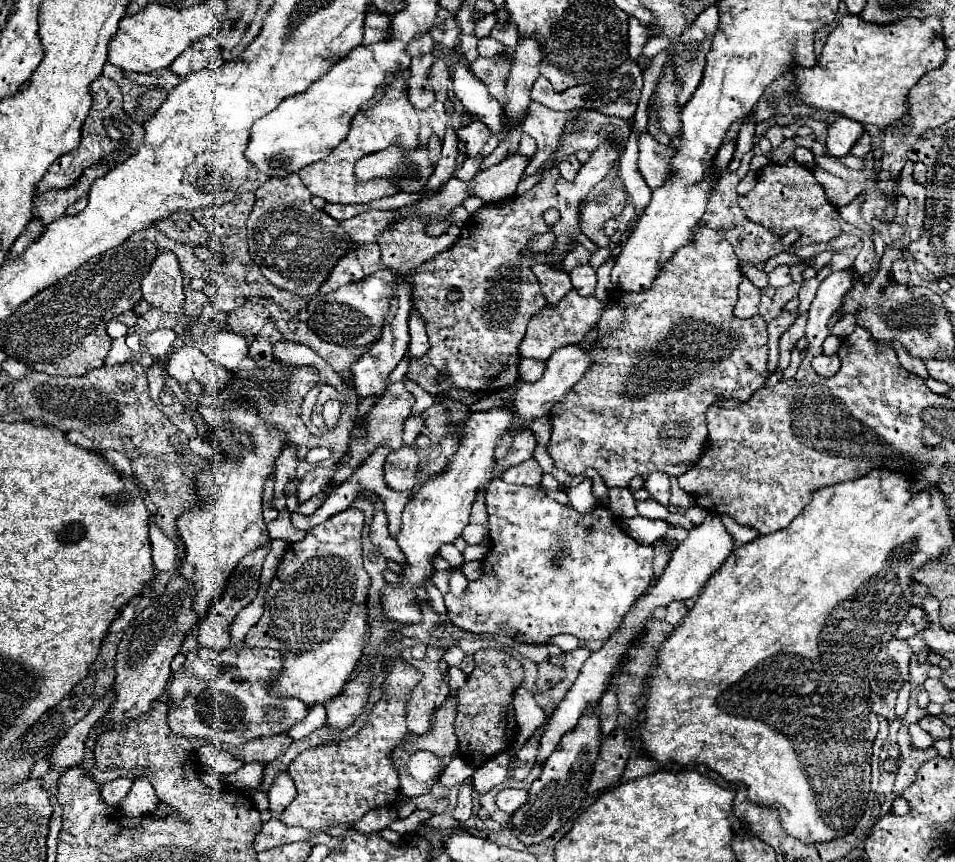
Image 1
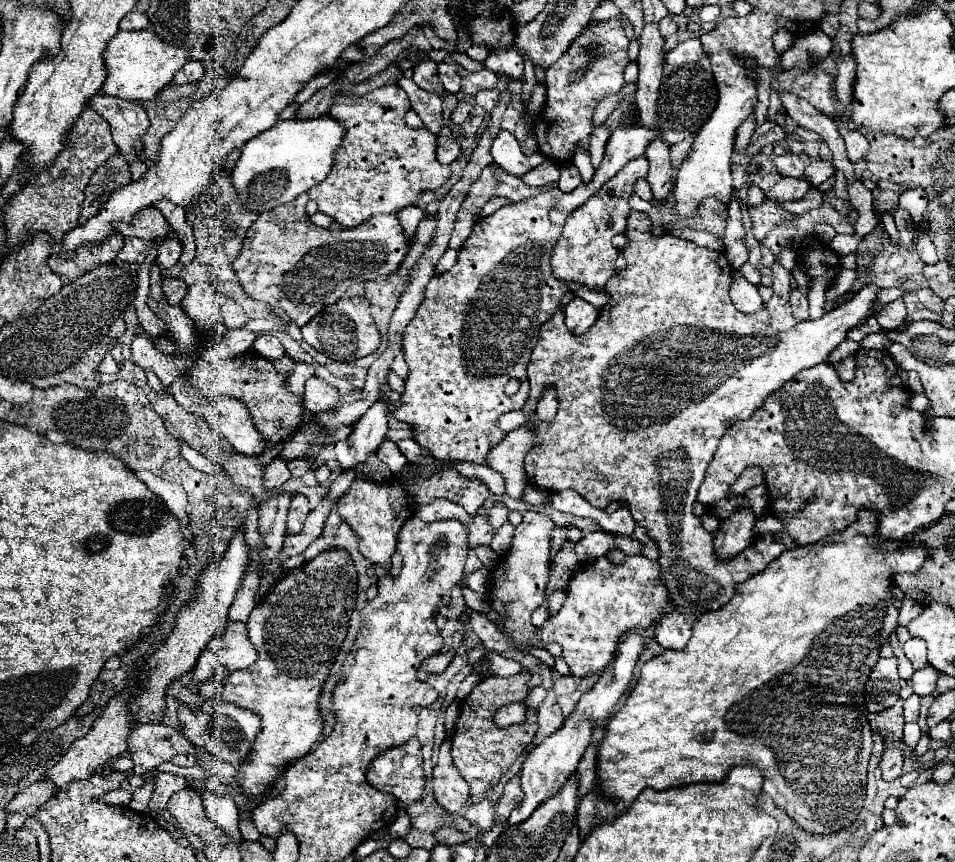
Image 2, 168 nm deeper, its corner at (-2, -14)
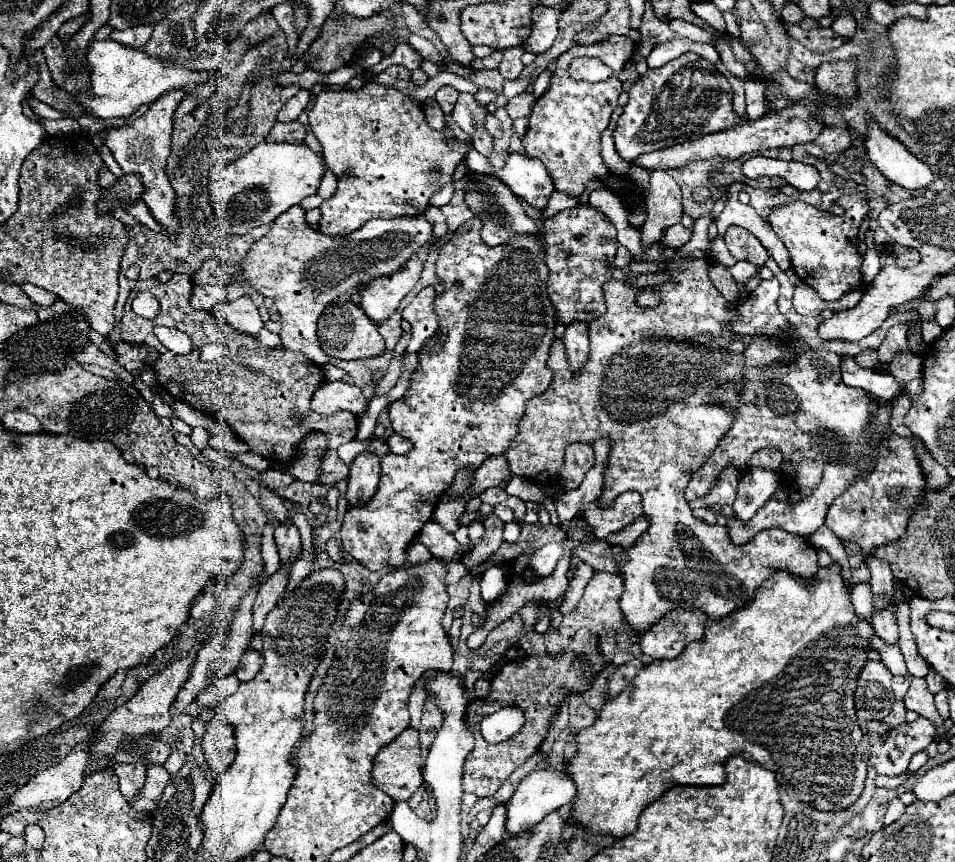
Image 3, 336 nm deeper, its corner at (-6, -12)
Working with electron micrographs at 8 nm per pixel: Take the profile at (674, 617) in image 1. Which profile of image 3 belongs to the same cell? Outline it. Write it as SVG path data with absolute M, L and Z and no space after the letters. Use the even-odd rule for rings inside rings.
M671 610L643 634L641 650L653 660L673 660L689 642L701 642L705 638L707 624L709 618L701 610Z

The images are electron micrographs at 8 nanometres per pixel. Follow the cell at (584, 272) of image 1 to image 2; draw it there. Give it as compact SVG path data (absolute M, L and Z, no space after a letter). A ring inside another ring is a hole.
M575 296L567 306L565 306L565 324L573 334L583 334L593 326L597 320L599 312L595 306L591 306L587 300L581 296Z

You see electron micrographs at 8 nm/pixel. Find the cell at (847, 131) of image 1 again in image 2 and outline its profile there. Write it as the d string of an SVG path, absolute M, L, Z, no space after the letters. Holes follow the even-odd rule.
M815 160L815 162L809 162L807 168L805 168L805 178L807 178L813 186L823 184L823 182L829 180L833 174L835 174L835 168L833 168L833 162L829 162L829 160Z

